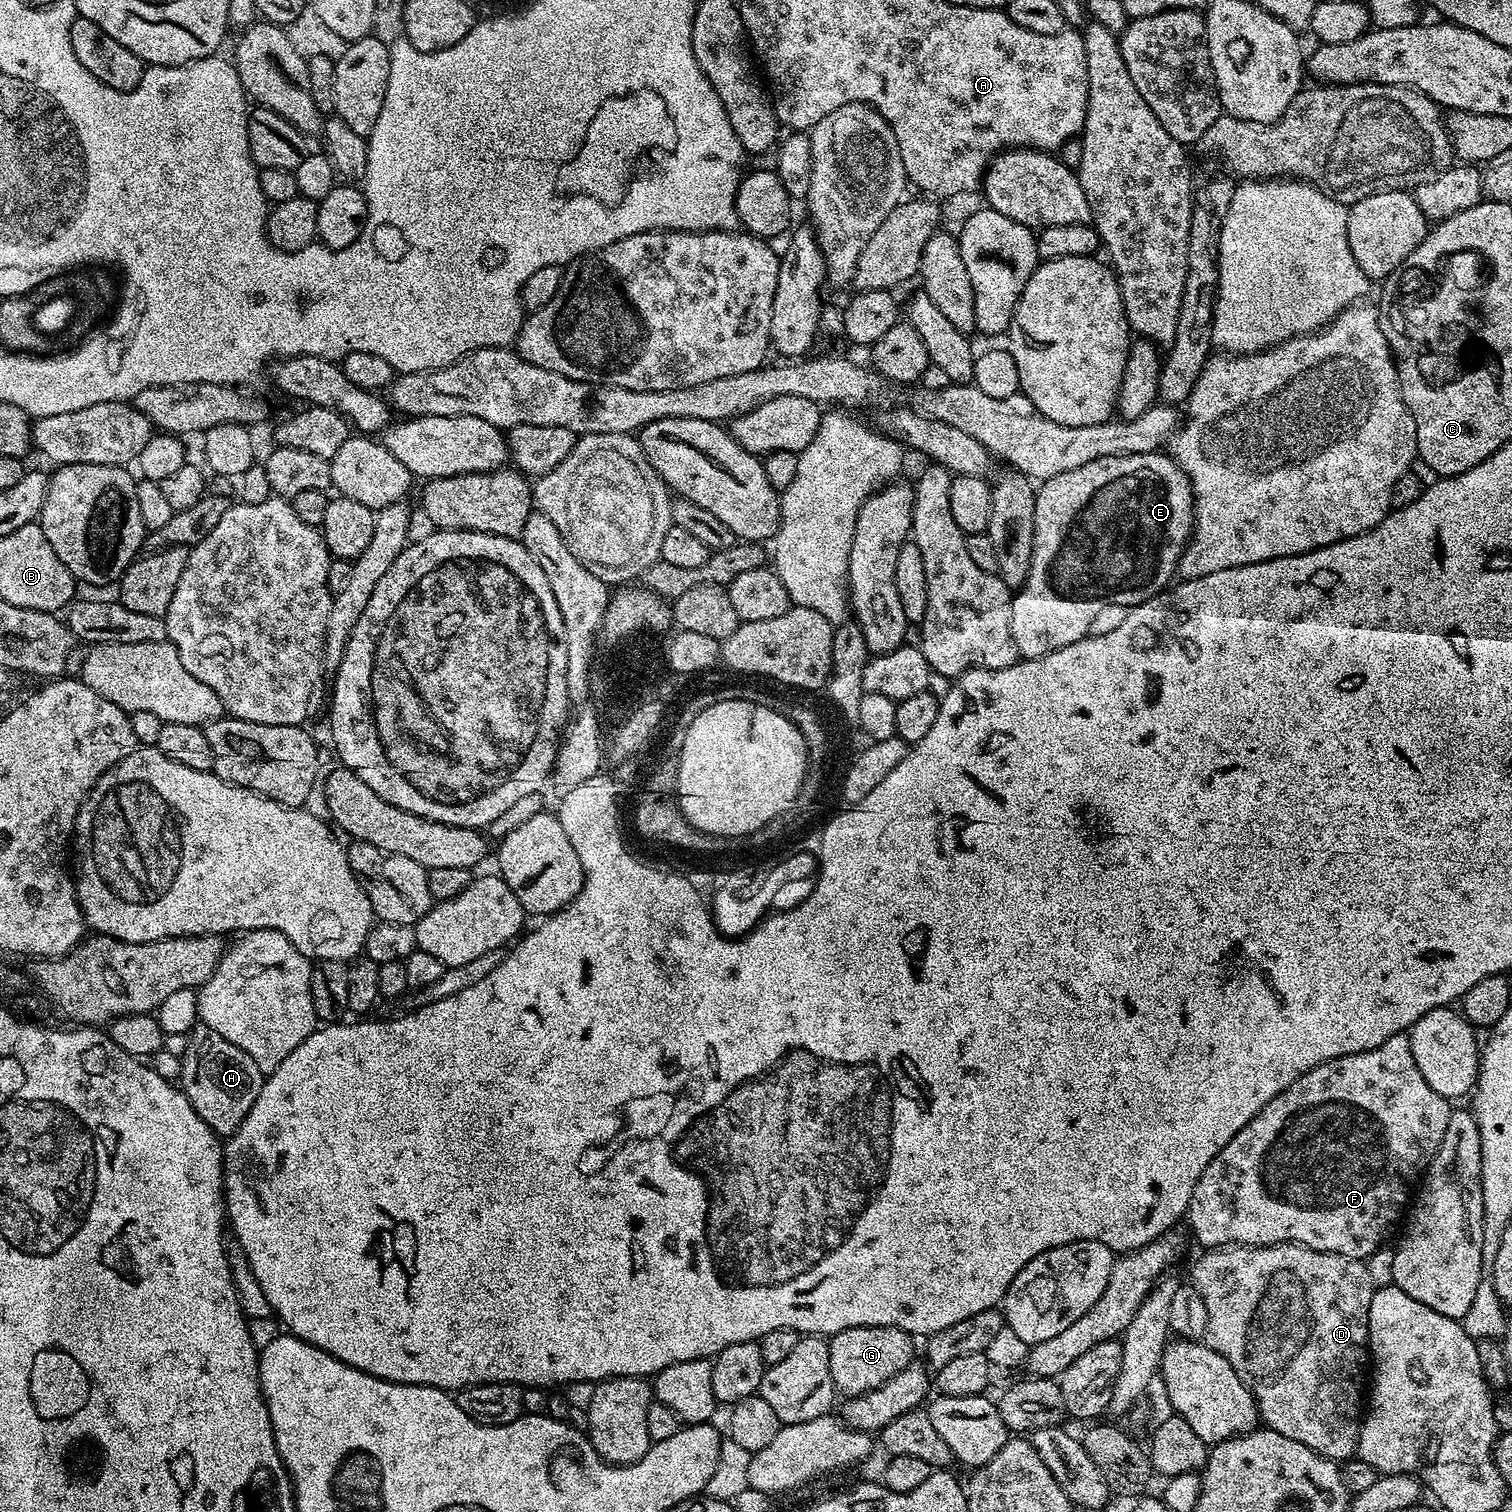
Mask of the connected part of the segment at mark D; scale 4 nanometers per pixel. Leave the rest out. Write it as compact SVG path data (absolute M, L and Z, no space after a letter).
M1234 1244L1223 1248L1209 1248L1204 1257L1192 1268L1190 1283L1202 1294L1208 1311L1208 1325L1202 1340L1209 1348L1214 1349L1238 1374L1238 1378L1250 1390L1256 1403L1256 1411L1263 1427L1274 1430L1278 1434L1286 1434L1294 1442L1302 1442L1302 1446L1310 1446L1327 1460L1347 1462L1356 1456L1356 1447L1360 1437L1362 1419L1362 1393L1366 1388L1366 1365L1370 1360L1368 1350L1368 1307L1374 1291L1374 1285L1368 1265L1362 1260L1351 1260L1342 1254L1319 1252L1301 1244L1267 1244L1264 1248L1254 1248L1246 1244Z

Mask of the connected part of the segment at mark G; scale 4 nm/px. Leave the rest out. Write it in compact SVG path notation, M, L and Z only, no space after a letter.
M858 1326L857 1328L847 1328L835 1333L828 1340L830 1350L830 1378L834 1378L834 1386L841 1397L861 1396L875 1388L881 1388L898 1370L906 1370L914 1362L918 1348L915 1348L913 1337L908 1333L898 1330L894 1326Z

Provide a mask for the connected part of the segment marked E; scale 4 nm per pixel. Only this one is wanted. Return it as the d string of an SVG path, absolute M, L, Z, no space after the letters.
M1163 451L1147 452L1146 454L1126 454L1098 458L1094 462L1086 462L1086 466L1077 466L1075 470L1066 470L1066 474L1054 474L1054 478L1043 481L1036 488L1034 502L1034 546L1030 554L1030 570L1026 574L1026 582L1015 589L1012 597L1012 637L1021 657L1026 660L1037 660L1039 656L1050 654L1054 650L1062 650L1082 637L1088 635L1090 621L1100 613L1105 606L1126 606L1131 608L1146 602L1151 596L1165 591L1173 583L1172 575L1178 572L1180 556L1192 538L1192 522L1194 505L1192 503L1192 483L1171 456Z

